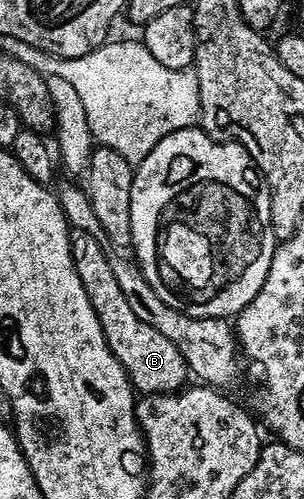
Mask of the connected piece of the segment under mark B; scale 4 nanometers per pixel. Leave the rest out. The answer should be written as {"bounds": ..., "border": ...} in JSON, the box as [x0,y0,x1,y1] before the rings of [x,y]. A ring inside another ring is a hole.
{"bounds":[69,229,189,396],"border":[[[72,229],[69,233],[69,248],[75,257],[77,276],[81,276],[81,288],[85,288],[89,304],[93,304],[93,312],[101,324],[107,346],[127,373],[132,387],[143,396],[174,394],[184,389],[189,382],[189,369],[184,356],[168,337],[161,336],[160,332],[145,324],[129,308],[128,301],[109,268],[109,254],[105,246],[87,232]]]}

